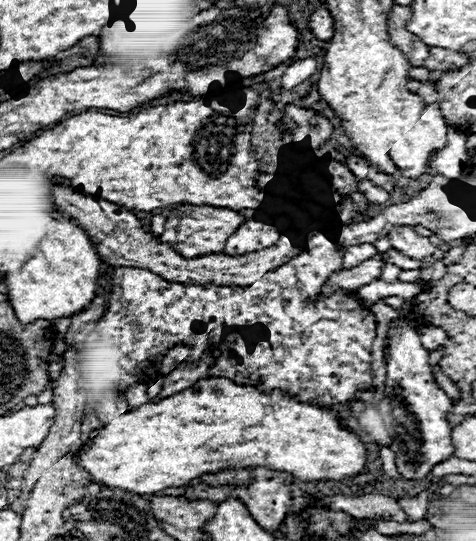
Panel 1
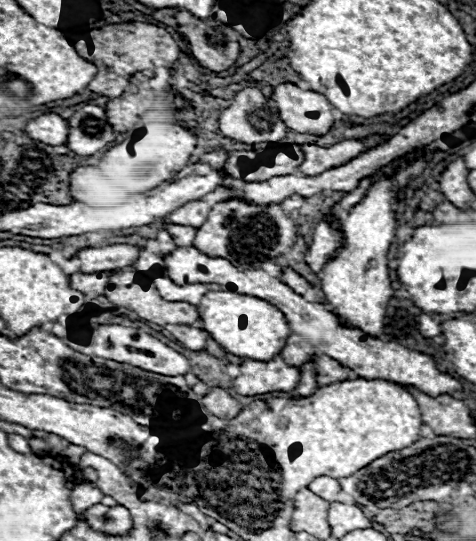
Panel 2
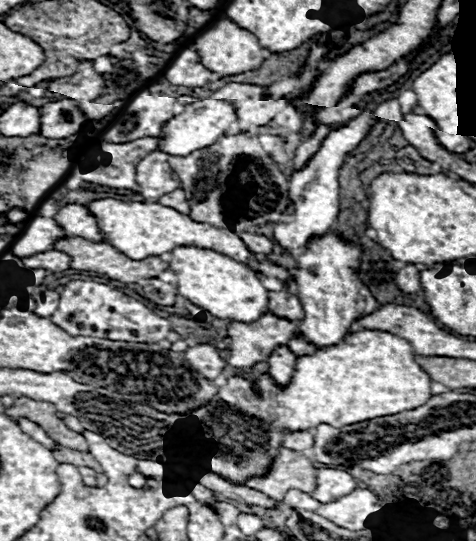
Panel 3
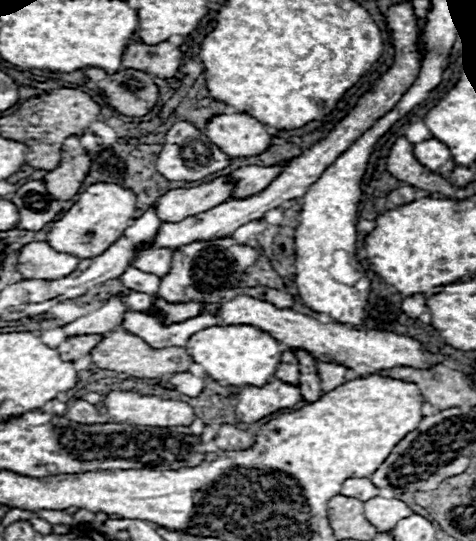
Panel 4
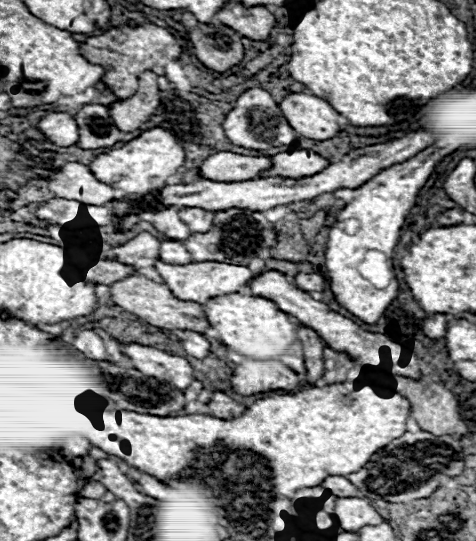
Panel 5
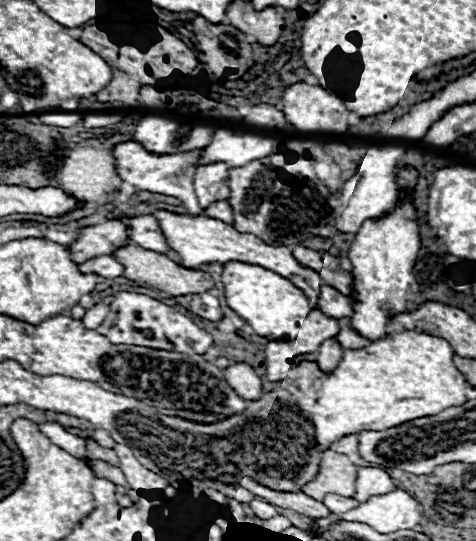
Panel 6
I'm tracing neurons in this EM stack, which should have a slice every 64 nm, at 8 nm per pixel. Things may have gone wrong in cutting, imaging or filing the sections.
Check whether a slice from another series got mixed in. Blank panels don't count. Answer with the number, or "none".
1

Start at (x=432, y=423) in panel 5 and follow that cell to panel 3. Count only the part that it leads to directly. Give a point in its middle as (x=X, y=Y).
(x=458, y=373)

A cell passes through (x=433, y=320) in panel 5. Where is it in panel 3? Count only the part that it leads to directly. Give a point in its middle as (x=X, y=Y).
(x=408, y=280)

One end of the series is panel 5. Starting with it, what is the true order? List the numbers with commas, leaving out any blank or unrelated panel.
5, 4, 2, 6, 3

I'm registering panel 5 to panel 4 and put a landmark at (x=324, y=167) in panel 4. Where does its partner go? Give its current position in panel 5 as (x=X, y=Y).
(x=381, y=167)

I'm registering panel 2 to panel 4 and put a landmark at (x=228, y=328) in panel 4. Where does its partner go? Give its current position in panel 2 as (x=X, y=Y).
(x=247, y=298)

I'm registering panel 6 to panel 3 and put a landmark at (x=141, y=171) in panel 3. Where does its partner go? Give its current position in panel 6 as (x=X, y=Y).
(x=196, y=180)

